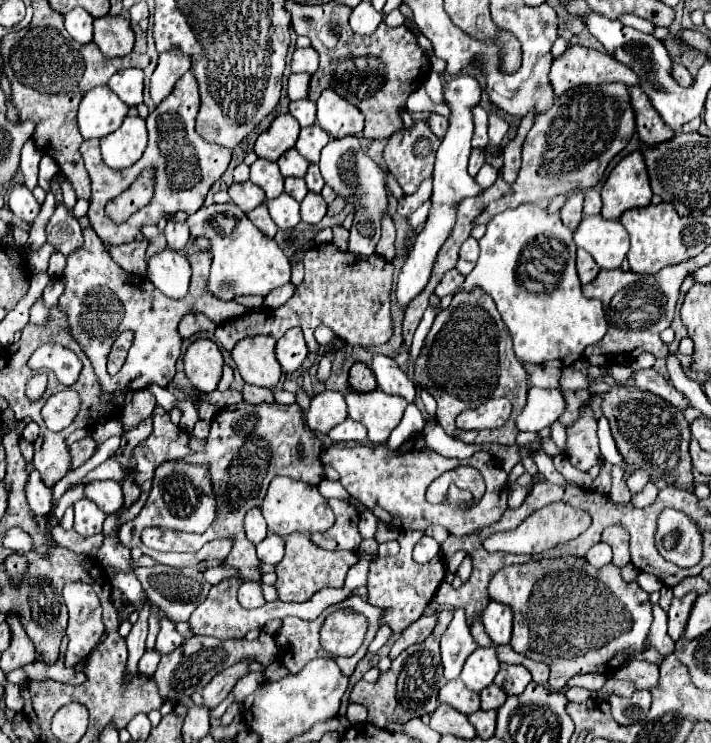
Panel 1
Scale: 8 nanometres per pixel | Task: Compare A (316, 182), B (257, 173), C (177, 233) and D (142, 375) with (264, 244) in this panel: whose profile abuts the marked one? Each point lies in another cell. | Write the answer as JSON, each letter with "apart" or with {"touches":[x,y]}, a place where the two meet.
{"A":"apart","B":"apart","C":{"touches":[188,229]},"D":{"touches":[207,279]}}

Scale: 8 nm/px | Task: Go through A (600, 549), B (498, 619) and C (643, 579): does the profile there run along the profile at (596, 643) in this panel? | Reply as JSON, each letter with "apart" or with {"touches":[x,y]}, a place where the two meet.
{"A":{"touches":[595,566]},"B":{"touches":[511,614]},"C":{"touches":[641,587]}}

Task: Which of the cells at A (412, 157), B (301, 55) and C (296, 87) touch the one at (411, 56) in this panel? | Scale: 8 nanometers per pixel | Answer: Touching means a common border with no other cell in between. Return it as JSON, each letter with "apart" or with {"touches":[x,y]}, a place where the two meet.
{"A":{"touches":[395,132]},"B":{"touches":[318,58]},"C":{"touches":[309,85]}}

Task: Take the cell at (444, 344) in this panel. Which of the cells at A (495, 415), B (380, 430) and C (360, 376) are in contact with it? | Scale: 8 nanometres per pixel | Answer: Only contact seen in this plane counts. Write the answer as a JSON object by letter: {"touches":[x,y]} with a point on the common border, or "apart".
{"A":{"touches":[478,406]},"B":"apart","C":"apart"}

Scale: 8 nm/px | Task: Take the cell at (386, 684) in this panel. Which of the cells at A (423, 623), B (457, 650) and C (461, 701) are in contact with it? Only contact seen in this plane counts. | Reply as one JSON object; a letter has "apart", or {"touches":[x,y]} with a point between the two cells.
{"A":{"touches":[419,641]},"B":{"touches":[440,648]},"C":{"touches":[438,690]}}

